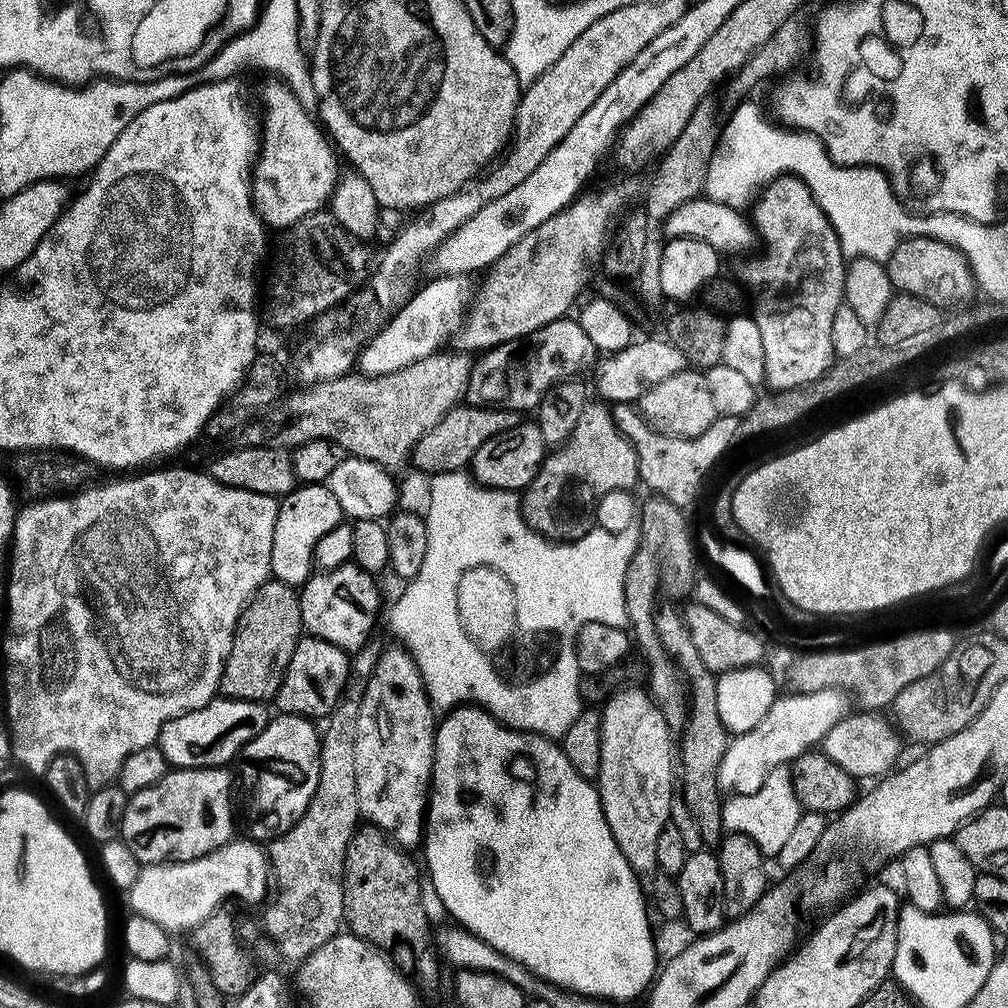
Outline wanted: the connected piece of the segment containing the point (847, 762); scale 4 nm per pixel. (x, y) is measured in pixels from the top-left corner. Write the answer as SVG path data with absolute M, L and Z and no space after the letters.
M875 711L854 712L845 714L826 733L822 741L822 751L830 758L830 761L836 763L846 774L860 782L867 776L880 778L891 773L897 767L896 759L900 756L900 744L896 741L897 729L887 719L884 721L880 717L883 715L877 714Z

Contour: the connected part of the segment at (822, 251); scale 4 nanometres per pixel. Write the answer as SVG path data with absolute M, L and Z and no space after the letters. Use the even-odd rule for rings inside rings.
M781 176L767 185L751 205L750 220L759 239L764 239L768 249L761 260L756 260L741 270L739 279L749 293L752 291L750 312L758 326L758 334L762 334L764 384L773 393L801 388L827 373L834 363L831 330L835 311L844 300L846 257L840 249L835 230L812 196L812 191L796 176ZM795 244L800 244L800 256L796 256L792 249Z

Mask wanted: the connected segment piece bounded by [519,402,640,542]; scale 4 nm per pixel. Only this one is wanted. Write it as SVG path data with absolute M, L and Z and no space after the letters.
M589 402L584 405L582 415L578 417L578 426L572 431L570 438L566 438L564 444L553 447L545 455L536 476L523 489L519 497L520 513L526 523L544 539L571 542L592 531L596 522L596 503L607 492L635 489L639 479L636 451L632 443L620 433L618 426L614 426L611 407L604 402Z

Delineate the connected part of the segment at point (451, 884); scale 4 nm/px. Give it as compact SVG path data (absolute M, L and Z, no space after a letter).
M479 706L453 708L445 716L448 717L445 720L441 719L436 729L436 753L432 759L432 787L428 794L428 810L424 821L424 839L422 841L422 849L424 848L423 867L426 869L427 879L428 876L432 879L432 888L436 891L437 898L444 903L445 910L456 919L453 921L459 927L467 928L469 932L472 932L478 938L482 938L490 946L494 946L494 950L506 954L514 962L526 966L526 970L533 972L539 980L544 980L548 984L555 984L557 988L563 988L577 996L587 996L594 1000L607 1000L609 1002L632 1000L635 996L640 995L643 997L649 991L650 985L653 983L654 977L658 972L654 928L653 925L648 925L648 912L650 913L650 908L646 903L646 893L640 888L634 870L631 869L630 863L623 857L622 850L618 848L614 835L610 832L609 826L607 826L606 818L603 816L602 806L600 805L599 794L594 787L593 781L588 780L582 774L578 774L578 770L574 770L574 766L570 766L570 758L566 758L564 749L559 743L553 742L547 736L538 736L535 732L520 732L517 728L509 728L507 724L502 724L499 720L495 720L490 713L485 712Z

